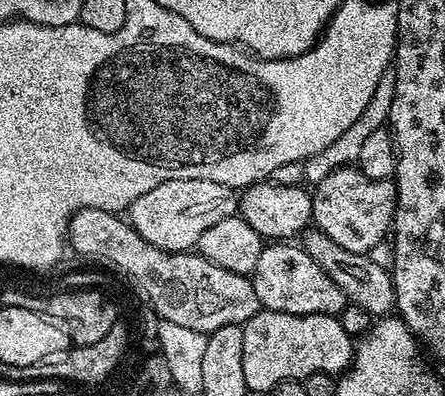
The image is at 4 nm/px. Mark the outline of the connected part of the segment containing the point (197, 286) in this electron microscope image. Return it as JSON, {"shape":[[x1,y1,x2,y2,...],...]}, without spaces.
{"shape":[[81,209,69,220,68,244,85,257,98,257,122,269,149,301,161,321,180,323,206,335,219,327,244,326,262,308,252,280,244,273,227,271,196,251,168,253,143,239,124,216,102,209]]}

